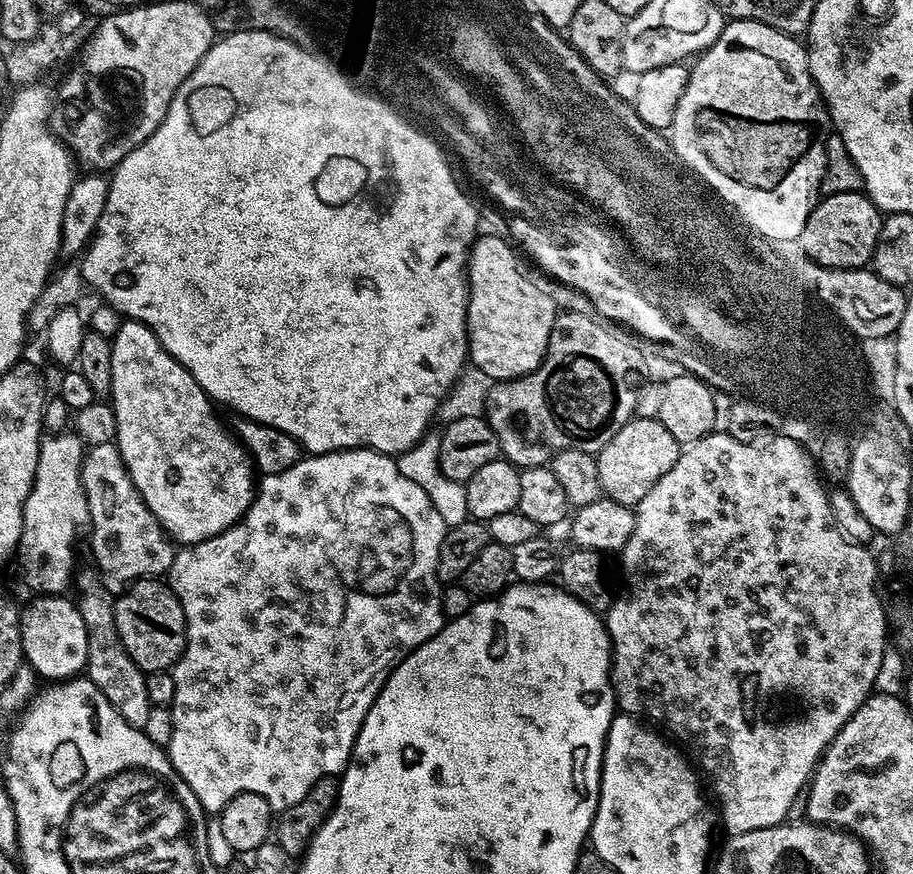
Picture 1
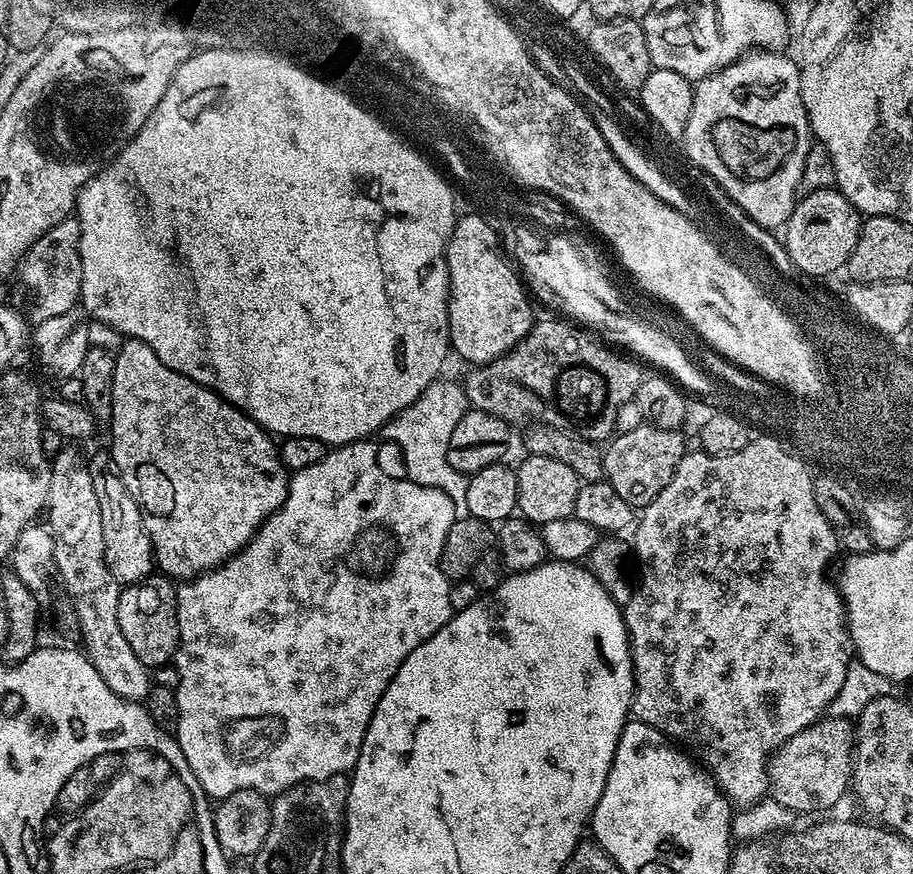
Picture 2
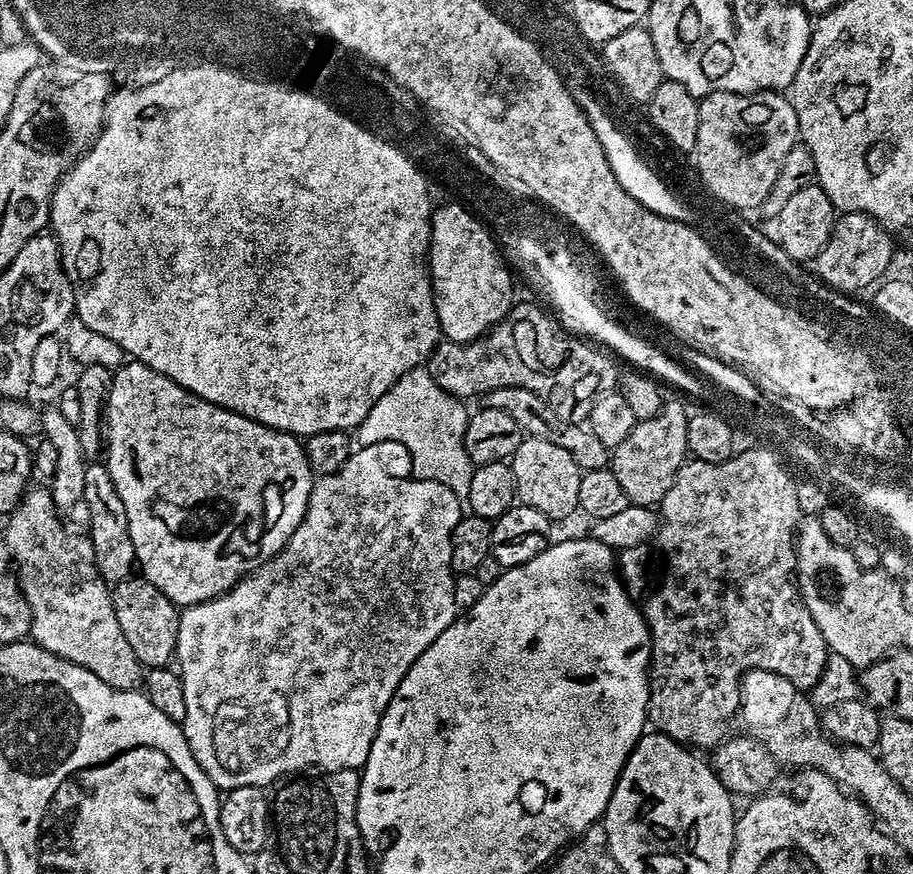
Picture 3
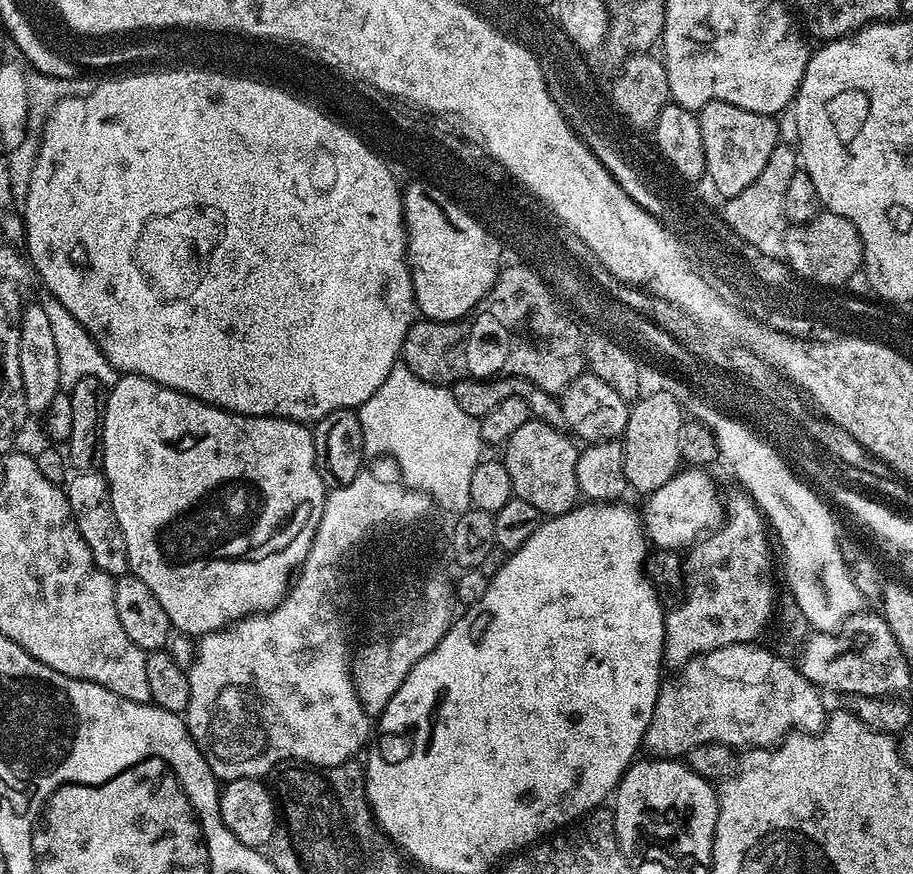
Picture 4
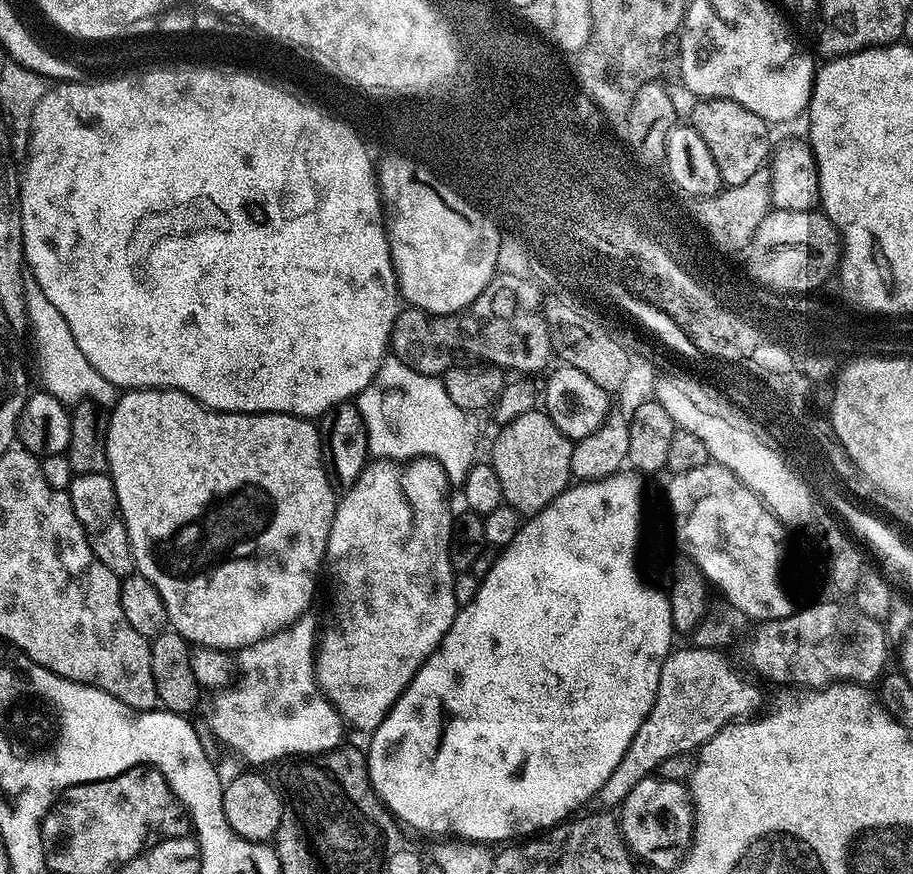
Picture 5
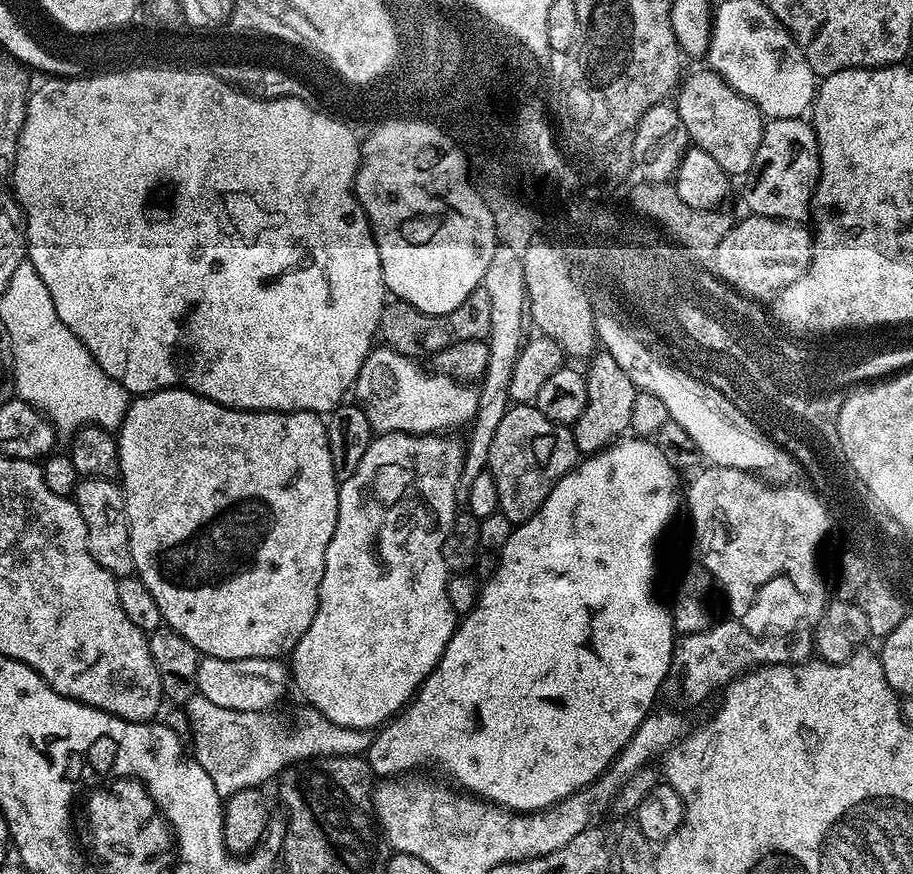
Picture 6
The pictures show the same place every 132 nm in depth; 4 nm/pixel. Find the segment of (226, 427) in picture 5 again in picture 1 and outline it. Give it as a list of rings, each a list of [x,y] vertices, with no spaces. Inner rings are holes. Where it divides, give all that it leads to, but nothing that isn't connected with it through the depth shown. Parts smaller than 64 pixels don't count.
[[[125,319],[121,323],[118,334],[111,337],[112,353],[110,354],[110,366],[112,367],[112,391],[110,393],[110,405],[114,412],[114,418],[117,419],[117,434],[114,441],[116,449],[122,454],[122,462],[126,466],[126,470],[130,474],[130,478],[134,482],[134,486],[140,492],[140,496],[146,502],[148,509],[154,514],[154,518],[163,526],[164,531],[177,545],[187,546],[197,544],[203,540],[214,538],[218,534],[222,534],[230,526],[234,526],[248,512],[248,508],[252,505],[252,498],[256,495],[258,487],[257,481],[252,481],[252,472],[254,473],[254,465],[239,439],[231,431],[224,429],[222,421],[216,417],[217,409],[214,407],[212,397],[202,390],[202,386],[198,386],[195,378],[183,368],[173,356],[167,352],[162,346],[162,342],[158,342],[158,338],[154,334],[154,330],[150,330],[150,326],[146,326],[137,320]]]

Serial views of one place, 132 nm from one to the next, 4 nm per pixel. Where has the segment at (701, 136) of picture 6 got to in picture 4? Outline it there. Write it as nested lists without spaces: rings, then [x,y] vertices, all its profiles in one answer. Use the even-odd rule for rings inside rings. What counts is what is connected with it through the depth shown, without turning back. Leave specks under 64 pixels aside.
[[[712,100],[706,107],[699,109],[698,119],[702,130],[702,150],[706,150],[707,179],[712,179],[720,198],[742,194],[742,190],[746,190],[746,186],[750,186],[750,182],[762,174],[774,146],[781,143],[780,128],[775,124],[777,121],[770,116],[754,114],[754,110],[742,110],[742,106],[730,106],[721,100]]]

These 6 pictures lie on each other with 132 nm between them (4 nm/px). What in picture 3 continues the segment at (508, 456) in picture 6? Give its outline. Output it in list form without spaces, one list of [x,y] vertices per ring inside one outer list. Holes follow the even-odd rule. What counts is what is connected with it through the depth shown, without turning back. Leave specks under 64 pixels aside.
[[[524,436],[518,450],[510,457],[510,467],[514,474],[516,500],[526,506],[534,506],[534,510],[542,510],[549,520],[559,522],[573,511],[579,509],[578,486],[582,471],[578,462],[562,446],[554,446],[554,442],[546,442],[546,438]]]

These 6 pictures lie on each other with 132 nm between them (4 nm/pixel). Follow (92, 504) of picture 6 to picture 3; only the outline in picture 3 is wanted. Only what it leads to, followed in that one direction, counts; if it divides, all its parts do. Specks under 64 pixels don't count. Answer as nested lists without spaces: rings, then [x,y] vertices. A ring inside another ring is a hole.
[[[89,463],[86,470],[86,506],[90,506],[90,518],[86,525],[86,535],[94,546],[94,558],[98,570],[109,582],[127,580],[137,567],[134,542],[130,542],[130,526],[126,522],[126,506],[114,490],[114,482],[108,473],[107,463]]]

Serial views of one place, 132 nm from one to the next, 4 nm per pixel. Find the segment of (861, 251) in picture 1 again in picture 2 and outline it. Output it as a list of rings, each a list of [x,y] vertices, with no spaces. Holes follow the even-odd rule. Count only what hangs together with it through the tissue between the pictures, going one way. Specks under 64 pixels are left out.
[[[814,190],[814,194],[797,199],[782,229],[782,243],[800,272],[811,278],[828,276],[847,265],[854,246],[858,246],[861,223],[862,213],[839,190]]]

